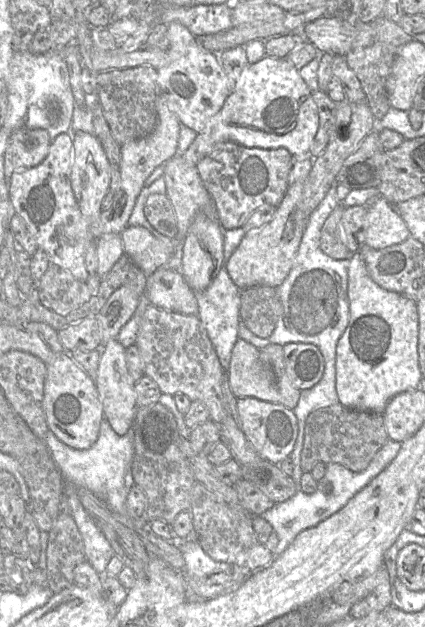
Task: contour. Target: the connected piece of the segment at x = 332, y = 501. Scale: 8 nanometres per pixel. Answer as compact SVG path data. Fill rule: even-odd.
M389 439L375 454L367 467L359 472L351 471L338 463L328 463L326 464L326 473L318 481L318 487L314 493L306 494L299 489L286 501L275 503L270 509L263 512L260 516L272 526L278 537L278 544L272 552L273 555L275 557L280 555L301 531L317 525L343 508L356 493L391 463L396 457L400 445L399 442Z

